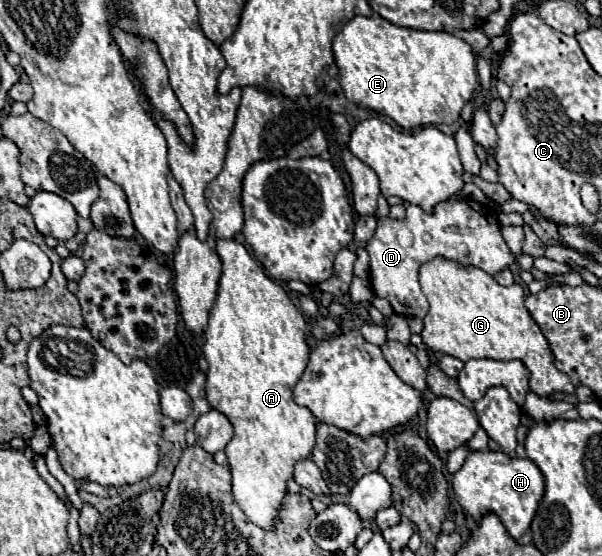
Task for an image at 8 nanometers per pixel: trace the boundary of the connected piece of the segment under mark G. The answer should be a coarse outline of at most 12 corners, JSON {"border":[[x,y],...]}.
{"border":[[446,258],[420,268],[432,352],[522,360],[542,398],[576,394],[522,286]]}

